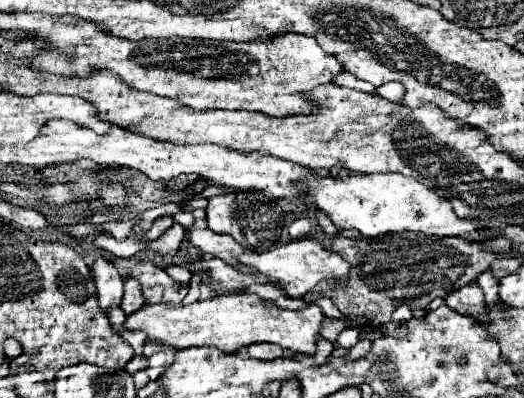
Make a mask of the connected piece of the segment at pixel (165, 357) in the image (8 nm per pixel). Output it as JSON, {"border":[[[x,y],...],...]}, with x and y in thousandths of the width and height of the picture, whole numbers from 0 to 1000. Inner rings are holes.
{"border":[[[292,857],[279,859],[273,892],[282,907],[279,935],[286,955],[296,957],[303,952],[313,927],[328,915],[334,887],[336,879],[326,874],[326,869],[315,869],[315,864]]]}

